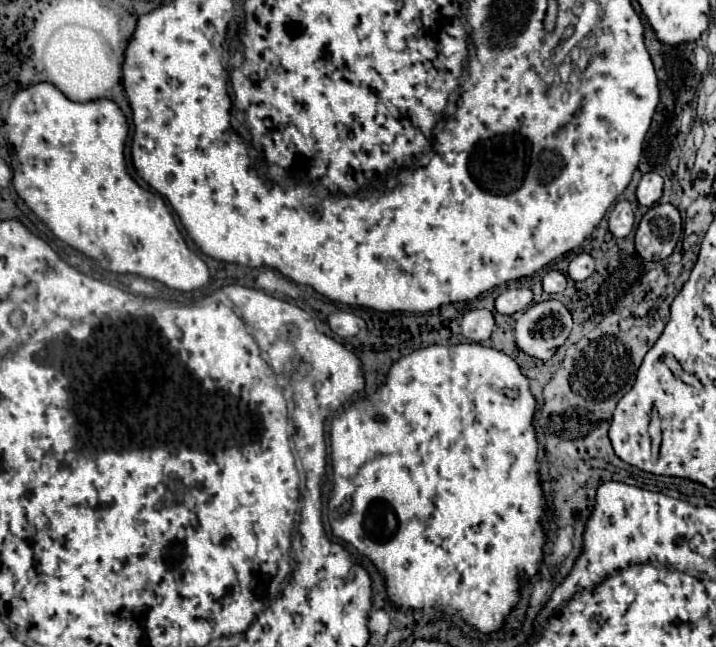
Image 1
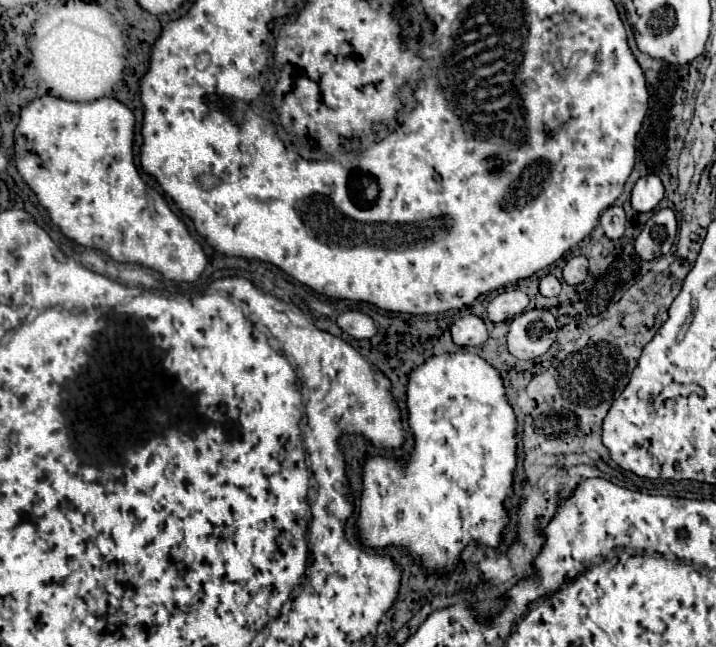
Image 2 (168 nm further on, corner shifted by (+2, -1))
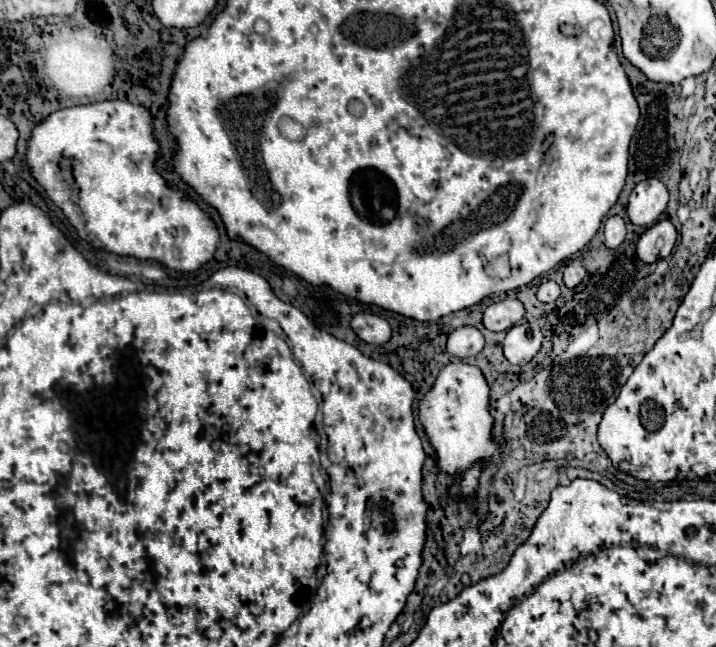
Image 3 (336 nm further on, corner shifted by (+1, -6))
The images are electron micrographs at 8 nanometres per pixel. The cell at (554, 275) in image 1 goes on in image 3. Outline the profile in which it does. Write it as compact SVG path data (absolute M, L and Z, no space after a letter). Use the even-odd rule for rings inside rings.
M549 280L549 282L543 282L541 286L539 286L539 290L537 290L537 298L541 300L541 302L555 302L557 298L559 298L559 286L553 282L553 280Z

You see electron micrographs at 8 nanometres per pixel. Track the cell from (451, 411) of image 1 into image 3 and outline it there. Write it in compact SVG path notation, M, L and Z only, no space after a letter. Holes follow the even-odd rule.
M465 362L447 364L421 400L419 418L437 452L437 466L447 474L463 472L461 480L451 486L451 496L473 496L481 472L481 458L489 458L497 448L491 440L493 416L489 414L489 386L481 370Z

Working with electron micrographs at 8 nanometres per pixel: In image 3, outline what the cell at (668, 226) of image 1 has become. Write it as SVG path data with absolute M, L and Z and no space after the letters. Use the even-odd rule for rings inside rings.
M663 218L641 234L637 242L637 256L647 264L667 258L675 246L675 240L677 240L675 226Z

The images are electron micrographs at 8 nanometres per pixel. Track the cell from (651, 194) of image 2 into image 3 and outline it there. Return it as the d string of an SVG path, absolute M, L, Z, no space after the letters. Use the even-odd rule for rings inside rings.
M647 178L639 182L627 204L627 216L635 226L651 226L665 212L669 202L669 192L665 184L657 178Z

